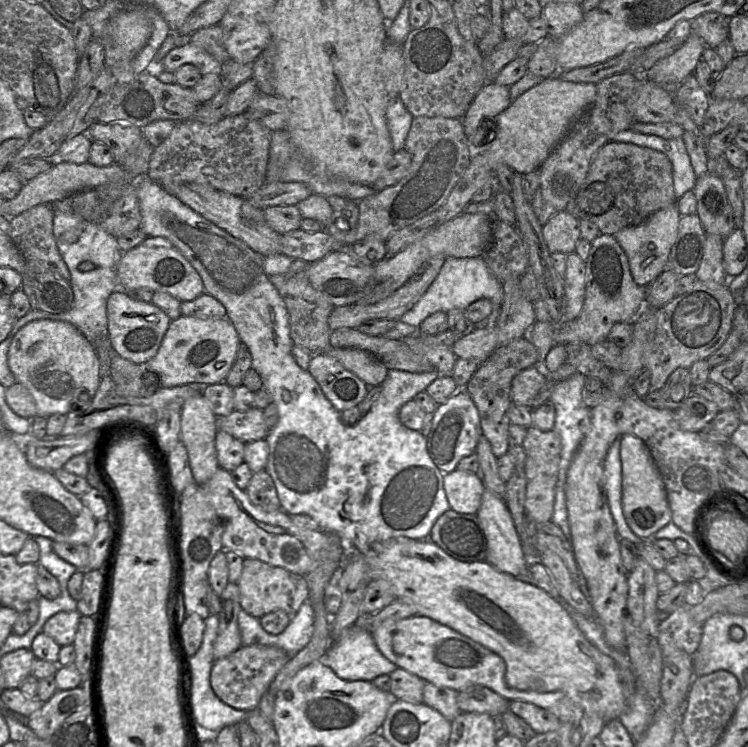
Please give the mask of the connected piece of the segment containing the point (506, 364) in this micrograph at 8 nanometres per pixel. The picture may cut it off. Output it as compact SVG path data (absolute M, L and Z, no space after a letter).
M528 334L498 346L490 357L479 365L465 389L472 398L479 414L481 435L490 443L496 458L507 453L508 427L510 425L507 411L511 405L511 383L513 378L529 367L534 366L539 359L538 350L528 340Z

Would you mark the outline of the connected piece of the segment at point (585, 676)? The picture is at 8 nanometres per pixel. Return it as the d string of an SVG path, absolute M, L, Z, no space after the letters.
M395 538L395 539L386 540L386 541L382 541L382 542L375 542L374 544L372 544L370 550L367 553L357 553L357 554L363 554L363 555L366 556L367 574L368 574L369 580L381 579L381 580L388 581L392 585L392 587L395 591L396 598L398 598L401 601L409 604L415 610L416 615L418 614L418 615L429 617L429 618L439 622L440 624L443 624L443 625L457 631L458 633L474 640L475 642L478 642L479 644L483 645L484 647L490 649L494 653L501 656L503 658L503 660L505 661L505 664L506 664L505 682L511 688L521 690L521 691L538 691L538 692L562 691L575 704L575 706L578 707L583 713L596 713L597 715L599 715L604 720L604 722L608 722L608 721L613 720L613 719L619 719L619 716L624 711L625 706L626 706L626 697L625 697L625 694L624 694L622 683L620 682L620 665L613 658L611 658L610 656L607 656L606 654L600 652L593 644L591 644L586 639L584 634L580 631L580 629L577 627L577 625L575 624L573 619L568 615L568 613L564 610L564 608L558 603L558 601L553 599L544 590L542 590L542 589L540 589L540 588L538 588L538 587L536 587L532 584L526 583L526 582L522 581L521 579L513 577L509 574L503 573L503 572L497 570L496 568L494 568L491 564L489 564L486 561L463 562L463 561L459 561L457 559L454 559L453 557L449 556L445 551L443 551L438 545L436 545L435 543L430 541L429 539L413 540L413 539L408 539L408 538Z

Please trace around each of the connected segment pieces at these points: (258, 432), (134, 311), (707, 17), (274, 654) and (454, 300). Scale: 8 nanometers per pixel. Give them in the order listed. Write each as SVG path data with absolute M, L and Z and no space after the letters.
M252 408L247 411L233 410L229 415L217 418L217 430L223 430L242 441L265 439L270 431L266 424L263 409Z
M118 287L107 300L107 321L114 352L135 364L142 364L156 355L171 319L157 306L136 301Z
M716 12L703 13L690 21L691 33L699 36L707 47L715 49L729 38L729 19Z
M255 644L241 646L229 656L214 662L210 673L210 684L216 696L228 706L252 711L258 708L262 696L267 692L277 674L291 657L275 646Z
M448 257L435 280L399 321L418 328L428 316L435 312L448 313L453 309L464 310L473 302L483 298L490 300L497 310L503 302L504 293L502 283L490 273L482 257Z

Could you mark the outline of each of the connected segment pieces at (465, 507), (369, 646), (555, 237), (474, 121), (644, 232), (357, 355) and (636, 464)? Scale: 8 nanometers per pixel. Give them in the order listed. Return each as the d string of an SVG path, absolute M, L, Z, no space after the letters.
M455 469L443 476L443 487L450 509L463 514L476 514L485 486L475 473Z
M355 624L343 631L337 639L332 638L328 651L320 661L331 668L340 679L347 681L372 681L398 668L379 651L371 633Z
M559 211L543 225L544 240L551 253L574 253L581 239L580 219L574 215Z
M486 83L461 118L465 135L469 138L482 120L496 118L511 102L509 87Z
M671 204L653 213L645 222L623 228L613 235L627 256L631 275L637 285L648 286L669 267L669 256L681 217L677 205Z
M331 348L327 354L357 375L368 387L379 386L386 379L387 367L371 353L356 348Z
M629 433L622 434L619 438L623 516L627 526L636 536L650 539L671 521L671 509L664 481L649 448L640 438Z

